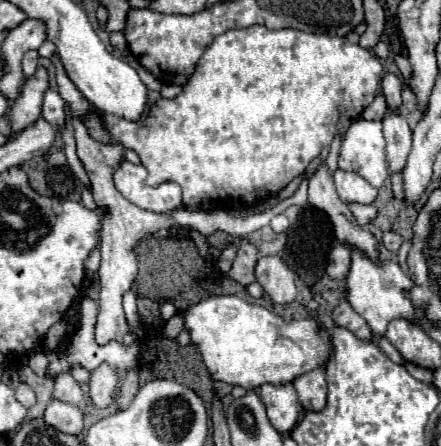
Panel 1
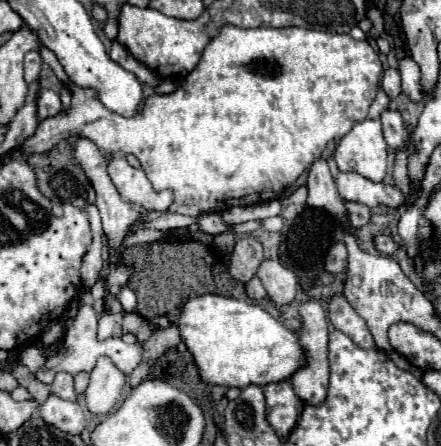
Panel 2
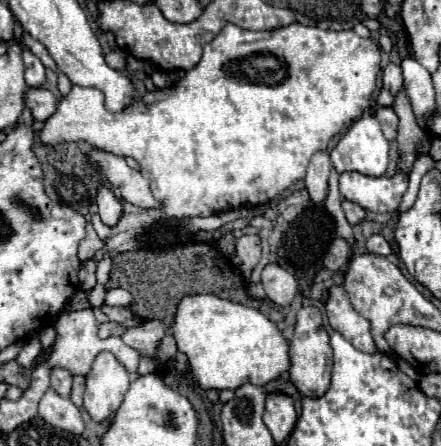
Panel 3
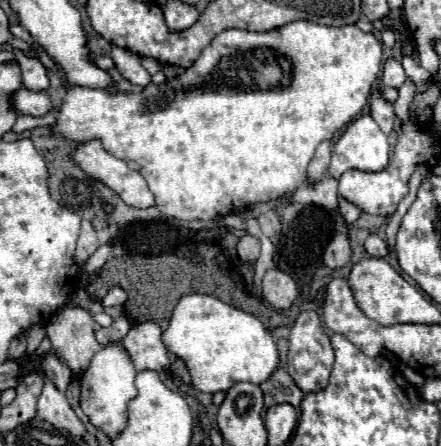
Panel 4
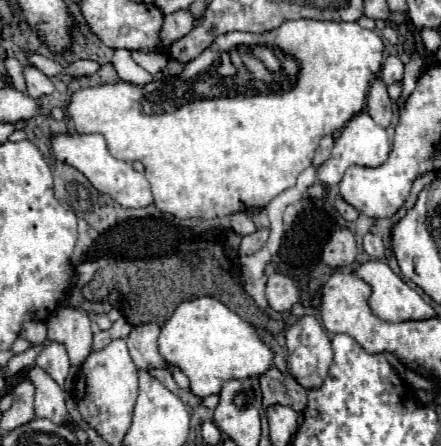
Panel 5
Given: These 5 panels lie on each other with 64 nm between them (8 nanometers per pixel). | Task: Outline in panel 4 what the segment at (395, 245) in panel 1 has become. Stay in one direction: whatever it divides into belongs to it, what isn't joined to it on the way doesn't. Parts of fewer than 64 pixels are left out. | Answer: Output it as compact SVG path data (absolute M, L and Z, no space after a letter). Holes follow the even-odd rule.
M370 234L370 236L366 238L364 248L366 248L366 252L368 252L370 256L376 256L376 258L384 258L384 256L388 254L386 242L384 242L380 236L376 236L376 234Z

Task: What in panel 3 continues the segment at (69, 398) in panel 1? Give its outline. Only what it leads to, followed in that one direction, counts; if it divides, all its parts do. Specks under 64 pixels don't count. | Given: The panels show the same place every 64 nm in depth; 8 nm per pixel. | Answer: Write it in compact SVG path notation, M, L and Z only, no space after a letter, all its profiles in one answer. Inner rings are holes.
M52 368L52 372L50 372L50 382L52 382L52 388L54 388L60 396L64 396L64 398L70 396L72 374L70 374L68 370L64 370L64 368Z

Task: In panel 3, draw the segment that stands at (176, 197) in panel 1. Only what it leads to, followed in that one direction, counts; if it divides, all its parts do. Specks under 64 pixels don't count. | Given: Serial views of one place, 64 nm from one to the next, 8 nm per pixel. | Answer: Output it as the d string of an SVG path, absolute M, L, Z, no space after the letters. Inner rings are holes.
M90 148L88 156L96 160L96 166L106 176L106 180L120 190L122 200L138 208L160 208L160 202L150 192L148 180L138 170L132 170L124 158L96 148Z

